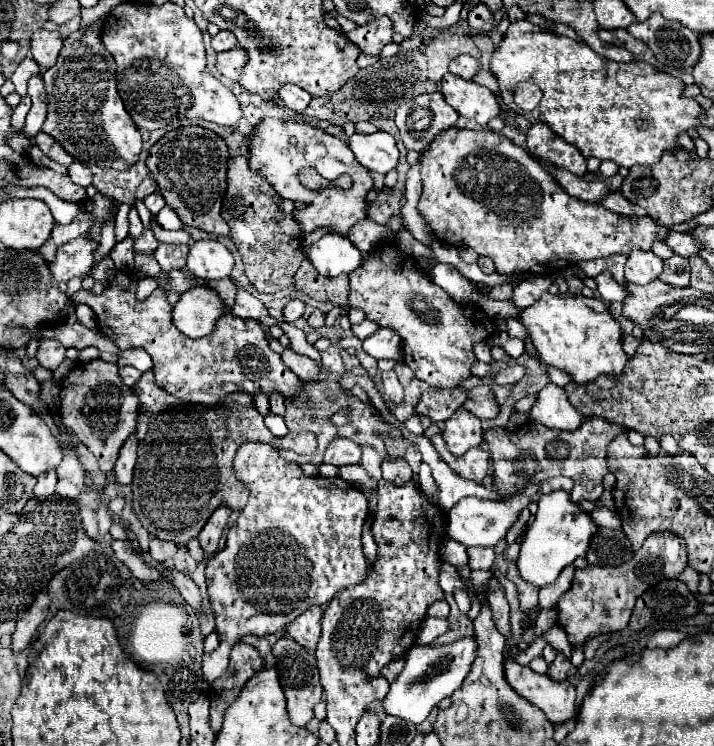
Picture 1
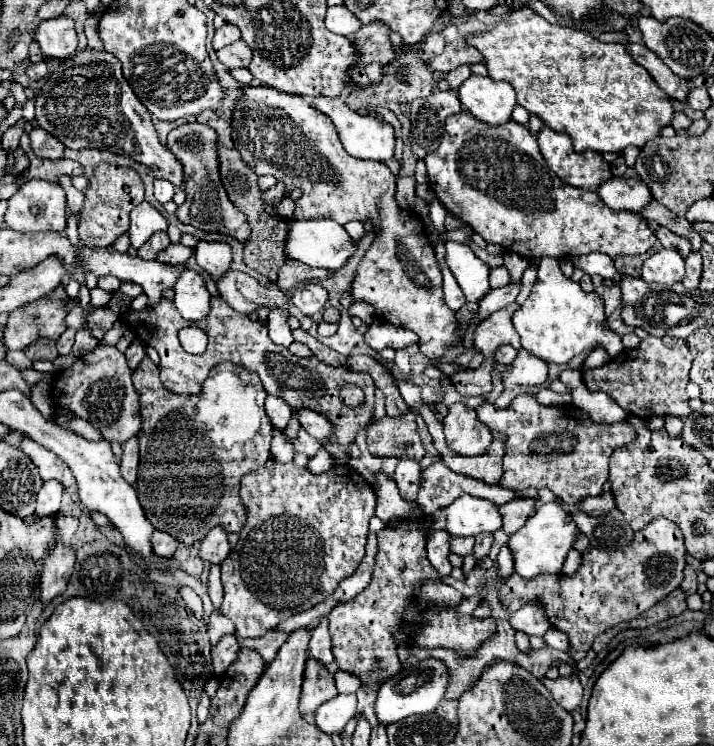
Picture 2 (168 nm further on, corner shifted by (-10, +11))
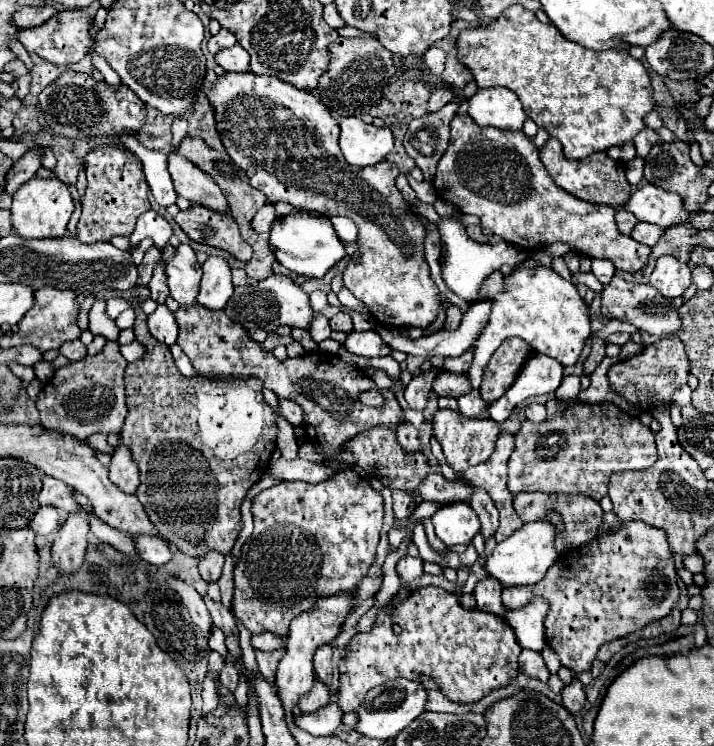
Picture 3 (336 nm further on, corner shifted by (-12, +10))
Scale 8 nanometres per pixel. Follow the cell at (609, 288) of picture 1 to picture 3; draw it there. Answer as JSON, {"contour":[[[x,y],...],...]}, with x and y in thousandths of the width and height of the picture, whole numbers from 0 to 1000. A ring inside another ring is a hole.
{"contour":[[[829,346],[829,367],[843,378],[843,381],[852,381],[860,370],[863,359],[857,351],[852,349],[838,349],[838,346]]]}

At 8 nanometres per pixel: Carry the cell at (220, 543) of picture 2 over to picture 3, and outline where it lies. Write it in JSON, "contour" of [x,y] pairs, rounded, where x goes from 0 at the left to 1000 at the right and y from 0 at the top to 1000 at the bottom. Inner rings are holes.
{"contour":[[[297,737],[286,748],[280,748],[280,772],[283,772],[283,777],[289,777],[291,783],[305,780],[311,759],[314,759],[314,748],[303,737]]]}

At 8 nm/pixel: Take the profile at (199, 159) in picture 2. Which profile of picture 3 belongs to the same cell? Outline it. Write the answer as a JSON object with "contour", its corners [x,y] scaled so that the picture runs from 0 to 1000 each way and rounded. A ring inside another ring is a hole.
{"contour":[[[269,273],[263,282],[249,284],[244,290],[244,298],[261,311],[266,322],[277,327],[317,335],[342,354],[353,346],[350,327],[339,322],[333,300],[319,287],[305,287],[280,273]]]}

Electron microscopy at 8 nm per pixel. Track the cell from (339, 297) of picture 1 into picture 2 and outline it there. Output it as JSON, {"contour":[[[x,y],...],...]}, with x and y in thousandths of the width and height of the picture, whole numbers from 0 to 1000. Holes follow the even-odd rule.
{"contour":[[[406,350],[401,355],[395,355],[395,361],[389,363],[389,377],[387,382],[395,387],[395,390],[403,390],[406,385],[412,385],[415,379],[420,377],[445,377],[445,374],[457,374],[462,371],[465,366],[459,361],[434,361],[431,355],[423,355],[423,353],[415,353],[415,350]]]}

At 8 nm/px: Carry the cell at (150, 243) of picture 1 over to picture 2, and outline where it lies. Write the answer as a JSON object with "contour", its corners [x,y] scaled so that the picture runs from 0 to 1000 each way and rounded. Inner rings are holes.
{"contour":[[[218,310],[196,334],[193,334],[193,345],[199,347],[218,347],[218,342],[224,336],[230,336],[238,328],[235,312],[232,310]]]}

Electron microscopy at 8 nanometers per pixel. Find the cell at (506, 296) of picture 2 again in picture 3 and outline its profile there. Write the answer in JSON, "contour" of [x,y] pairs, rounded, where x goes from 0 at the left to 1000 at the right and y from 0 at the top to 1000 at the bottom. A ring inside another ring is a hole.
{"contour":[[[669,402],[669,405],[664,405],[661,410],[658,410],[658,416],[650,421],[650,426],[647,426],[647,434],[639,440],[639,442],[613,442],[613,445],[608,445],[608,448],[597,448],[597,450],[591,450],[591,453],[583,453],[583,456],[577,456],[577,453],[571,453],[569,448],[563,448],[563,445],[557,445],[557,442],[552,442],[552,440],[543,440],[543,437],[527,437],[524,442],[535,450],[535,456],[549,466],[549,469],[557,469],[557,472],[566,472],[566,475],[577,475],[577,477],[619,477],[619,480],[625,480],[625,477],[647,477],[664,458],[667,458],[667,453],[672,450],[672,445],[681,440],[681,434],[683,434],[683,424],[686,424],[686,402]]]}

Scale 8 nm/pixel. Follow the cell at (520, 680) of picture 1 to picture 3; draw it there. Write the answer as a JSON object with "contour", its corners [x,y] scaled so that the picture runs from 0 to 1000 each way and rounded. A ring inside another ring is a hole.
{"contour":[[[804,909],[801,917],[790,920],[790,925],[787,925],[787,941],[790,941],[790,946],[793,946],[793,952],[798,957],[810,957],[818,949],[821,930],[818,930],[818,922],[815,922],[815,917],[812,917],[810,909]]]}

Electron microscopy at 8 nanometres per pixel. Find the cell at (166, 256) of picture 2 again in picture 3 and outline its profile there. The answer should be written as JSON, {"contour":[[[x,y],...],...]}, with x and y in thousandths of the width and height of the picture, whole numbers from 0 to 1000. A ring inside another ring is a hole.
{"contour":[[[221,354],[216,359],[216,370],[213,370],[207,386],[210,386],[210,399],[216,405],[221,405],[221,408],[230,408],[232,405],[232,399],[235,399],[235,383],[232,383],[232,370],[230,370],[227,354]]]}

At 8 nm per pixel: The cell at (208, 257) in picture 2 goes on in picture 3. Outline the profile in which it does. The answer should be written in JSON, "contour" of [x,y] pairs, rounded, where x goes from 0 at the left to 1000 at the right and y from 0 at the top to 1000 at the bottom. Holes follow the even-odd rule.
{"contour":[[[294,343],[283,357],[286,370],[280,378],[277,408],[291,416],[311,416],[328,391],[325,367],[314,346]]]}

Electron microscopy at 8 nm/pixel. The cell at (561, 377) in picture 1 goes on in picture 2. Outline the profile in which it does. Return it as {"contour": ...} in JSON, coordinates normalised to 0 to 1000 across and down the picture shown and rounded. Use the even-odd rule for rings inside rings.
{"contour":[[[832,468],[821,481],[818,481],[818,487],[815,487],[815,497],[818,495],[832,495],[832,492],[840,492],[840,489],[846,489],[852,484],[852,479],[849,479],[849,471],[846,468]]]}

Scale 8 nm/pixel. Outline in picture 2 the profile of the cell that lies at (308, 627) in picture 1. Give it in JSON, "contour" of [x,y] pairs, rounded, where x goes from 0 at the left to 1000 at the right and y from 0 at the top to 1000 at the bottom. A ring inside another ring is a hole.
{"contour":[[[448,827],[448,835],[434,846],[434,862],[431,862],[431,873],[437,881],[443,881],[448,889],[462,891],[468,886],[465,881],[465,865],[462,865],[462,849],[459,849],[459,838],[457,838],[457,827]]]}

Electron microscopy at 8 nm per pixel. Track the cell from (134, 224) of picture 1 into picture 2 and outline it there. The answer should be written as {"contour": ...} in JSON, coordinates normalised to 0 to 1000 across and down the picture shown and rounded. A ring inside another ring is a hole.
{"contour":[[[199,269],[188,283],[185,283],[185,302],[182,302],[182,320],[185,320],[185,331],[193,334],[199,326],[207,323],[207,318],[216,310],[232,310],[235,299],[232,294],[207,272]]]}

